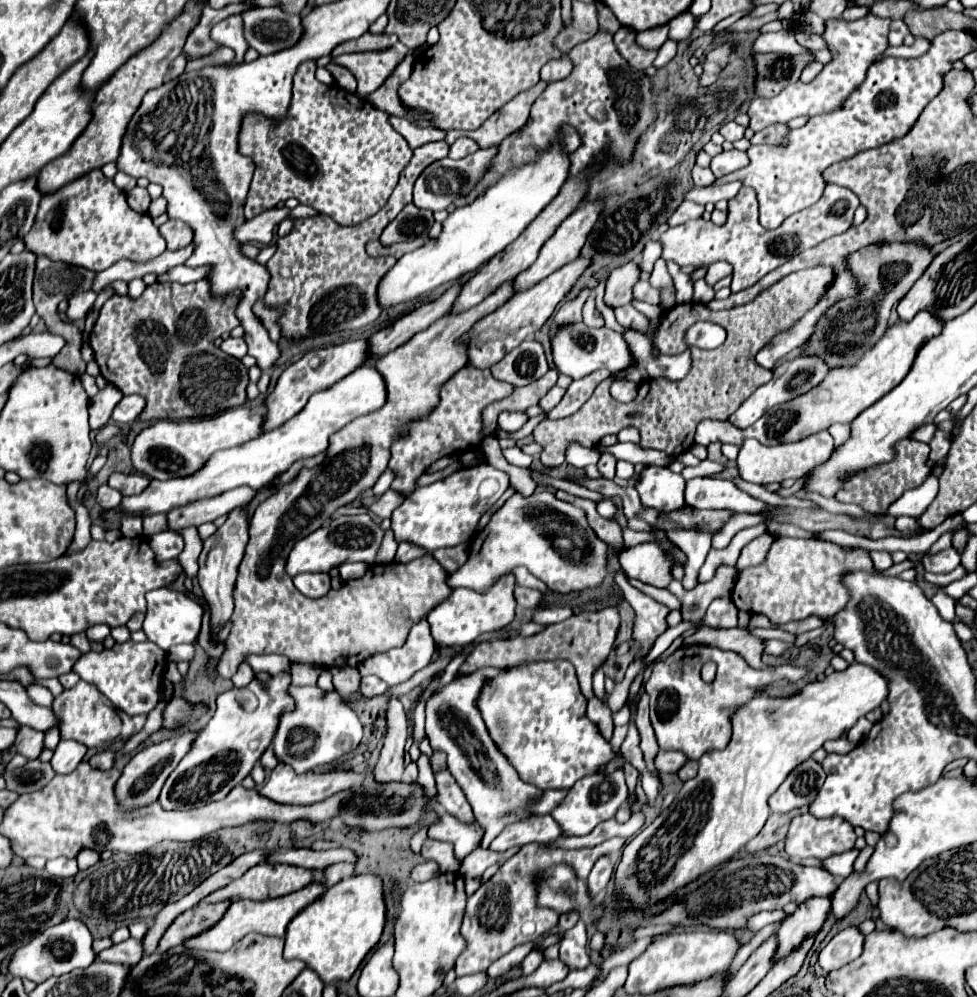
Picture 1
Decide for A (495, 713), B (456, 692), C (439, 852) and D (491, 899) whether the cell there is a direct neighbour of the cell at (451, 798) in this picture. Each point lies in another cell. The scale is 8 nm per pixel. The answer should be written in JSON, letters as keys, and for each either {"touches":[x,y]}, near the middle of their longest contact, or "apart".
{"A":"apart","B":{"touches":[462,791]},"C":"apart","D":"apart"}

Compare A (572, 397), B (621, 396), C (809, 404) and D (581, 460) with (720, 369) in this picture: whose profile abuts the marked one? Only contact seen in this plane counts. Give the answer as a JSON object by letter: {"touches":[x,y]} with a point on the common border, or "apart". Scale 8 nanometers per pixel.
{"A":{"touches":[582,404]},"B":{"touches":[617,400]},"C":{"touches":[701,421]},"D":{"touches":[579,444]}}

